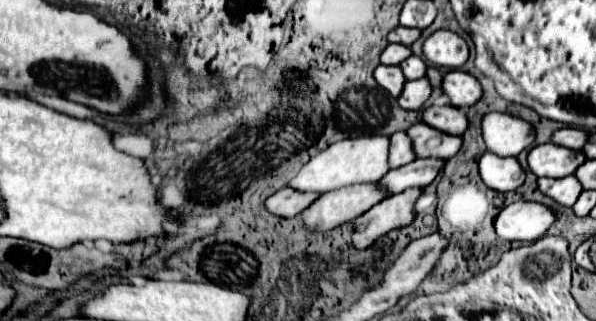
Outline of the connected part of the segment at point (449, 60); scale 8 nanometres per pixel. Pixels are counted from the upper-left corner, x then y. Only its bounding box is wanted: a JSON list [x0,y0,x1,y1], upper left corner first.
[423,30,469,68]

